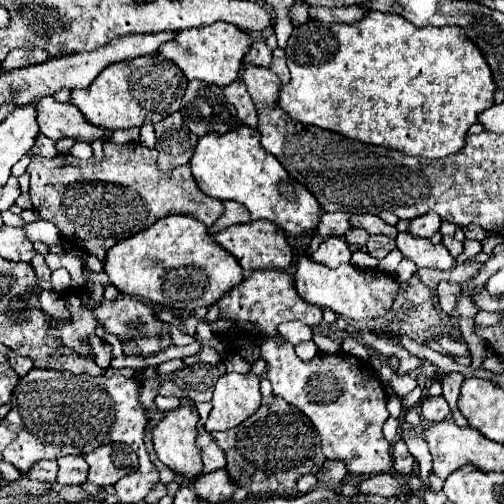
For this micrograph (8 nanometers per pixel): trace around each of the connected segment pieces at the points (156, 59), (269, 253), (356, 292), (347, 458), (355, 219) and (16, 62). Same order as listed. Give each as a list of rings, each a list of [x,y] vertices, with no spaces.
[[[156,54],[140,56],[134,60],[114,62],[104,68],[96,80],[80,90],[74,88],[70,102],[84,114],[84,118],[104,130],[134,128],[142,124],[154,124],[172,112],[180,110],[180,100],[186,90],[186,78],[174,62],[168,62]]]
[[[256,220],[256,222],[248,222],[248,224],[238,224],[238,226],[230,226],[218,234],[212,236],[222,248],[226,248],[238,262],[240,266],[248,272],[248,270],[268,270],[268,268],[288,268],[292,264],[292,248],[284,236],[284,230],[268,220]]]
[[[298,256],[296,274],[294,274],[296,292],[310,304],[320,308],[330,308],[340,316],[352,320],[368,320],[378,318],[386,310],[390,310],[394,294],[398,292],[398,280],[392,274],[384,274],[382,270],[358,270],[352,264],[342,264],[334,270],[314,262],[310,256]]]
[[[270,336],[264,338],[260,346],[260,356],[266,360],[266,378],[272,382],[274,394],[286,400],[288,404],[296,406],[300,412],[304,412],[316,426],[322,442],[322,452],[326,458],[344,460],[352,474],[378,474],[390,470],[392,466],[390,444],[382,436],[382,424],[390,416],[386,410],[386,392],[380,378],[374,378],[374,370],[370,364],[344,352],[338,354],[320,352],[310,362],[302,362],[296,356],[292,344],[284,342],[282,338],[270,338]]]
[[[356,214],[350,216],[350,224],[356,228],[364,228],[368,234],[386,234],[386,236],[396,236],[398,230],[386,222],[382,222],[378,216],[374,214]]]
[[[22,48],[22,50],[12,50],[6,60],[2,62],[2,70],[8,72],[8,70],[16,70],[16,68],[24,68],[24,66],[30,66],[30,64],[42,64],[48,60],[48,54],[46,50],[40,50],[40,48]]]

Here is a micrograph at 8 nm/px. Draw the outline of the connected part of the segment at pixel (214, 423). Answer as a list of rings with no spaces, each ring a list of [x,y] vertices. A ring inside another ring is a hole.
[[[224,374],[212,396],[212,410],[204,424],[206,432],[230,430],[260,408],[260,380],[256,374]]]

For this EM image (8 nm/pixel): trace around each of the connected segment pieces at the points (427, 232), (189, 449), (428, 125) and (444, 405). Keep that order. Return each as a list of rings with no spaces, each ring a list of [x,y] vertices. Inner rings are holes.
[[[424,214],[422,218],[414,218],[410,220],[410,226],[408,226],[408,232],[414,234],[414,236],[420,236],[420,238],[432,238],[438,228],[440,228],[440,218],[438,214]]]
[[[180,404],[180,408],[176,408],[176,410],[166,410],[162,420],[152,428],[152,442],[154,442],[154,450],[156,450],[158,460],[190,480],[198,478],[200,470],[202,470],[200,450],[194,444],[194,440],[198,436],[198,420],[200,420],[200,416],[192,406]]]
[[[370,10],[366,14],[366,18],[362,18],[360,22],[354,22],[354,24],[324,24],[324,22],[312,22],[310,20],[302,26],[296,26],[290,40],[288,40],[286,64],[290,68],[292,78],[280,90],[278,106],[286,114],[290,114],[290,118],[294,118],[296,122],[302,122],[302,124],[312,124],[312,126],[318,126],[318,128],[324,128],[324,130],[338,132],[338,134],[352,138],[352,140],[392,148],[392,150],[404,152],[408,156],[418,156],[418,158],[428,158],[428,160],[446,158],[448,154],[456,154],[458,150],[462,150],[464,136],[466,136],[468,128],[478,120],[478,114],[482,110],[486,110],[494,104],[496,86],[492,82],[490,68],[488,68],[484,56],[480,54],[480,50],[466,38],[462,28],[458,28],[458,26],[444,26],[444,28],[422,26],[422,28],[416,28],[412,22],[406,22],[406,18],[402,18],[398,14],[382,14],[378,10]]]
[[[428,396],[420,402],[420,414],[426,422],[438,422],[438,420],[450,418],[450,408],[444,396],[436,396],[436,398]]]

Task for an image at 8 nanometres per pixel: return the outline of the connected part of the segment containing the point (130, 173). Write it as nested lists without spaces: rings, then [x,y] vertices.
[[[104,142],[104,158],[80,160],[68,154],[54,158],[32,156],[28,166],[30,198],[40,218],[58,226],[60,234],[76,248],[104,260],[108,248],[132,234],[152,226],[170,214],[192,216],[212,226],[222,214],[220,200],[206,196],[194,182],[188,166],[172,172],[158,170],[158,150],[142,144]]]

